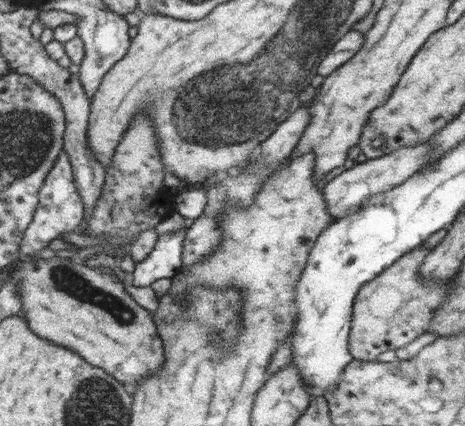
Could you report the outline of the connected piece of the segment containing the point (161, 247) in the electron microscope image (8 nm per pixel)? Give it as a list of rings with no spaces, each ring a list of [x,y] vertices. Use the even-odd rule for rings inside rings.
[[[185,218],[181,230],[159,234],[152,251],[141,262],[134,264],[128,281],[132,281],[135,287],[145,287],[161,278],[173,278],[181,266],[183,239],[191,223],[192,219]]]

